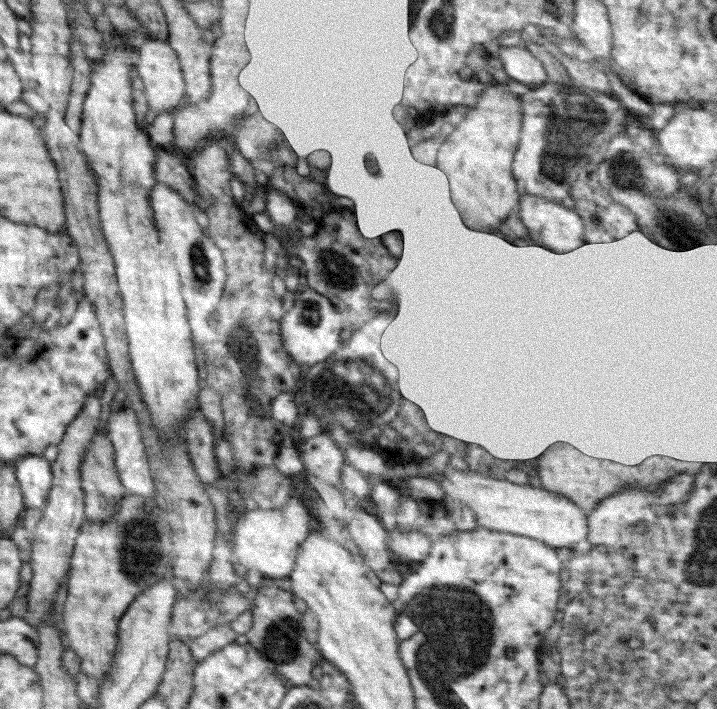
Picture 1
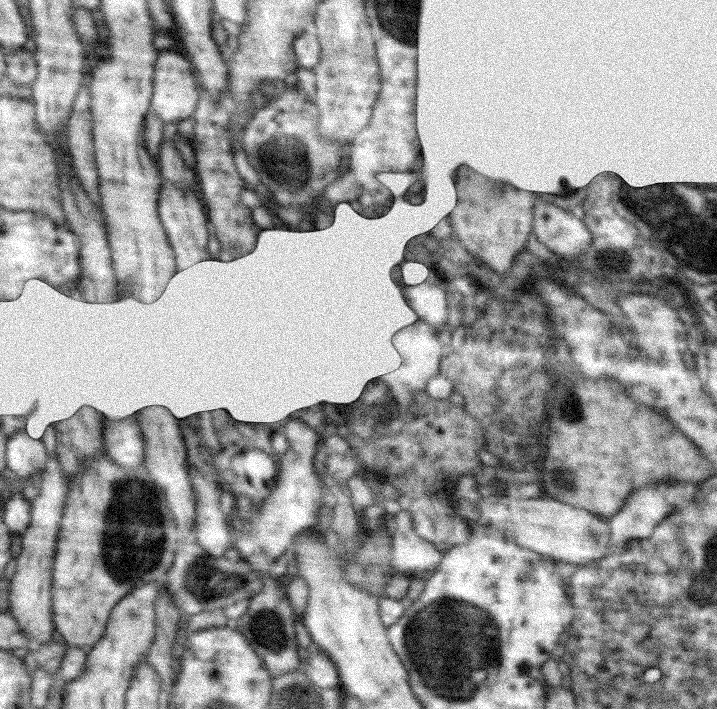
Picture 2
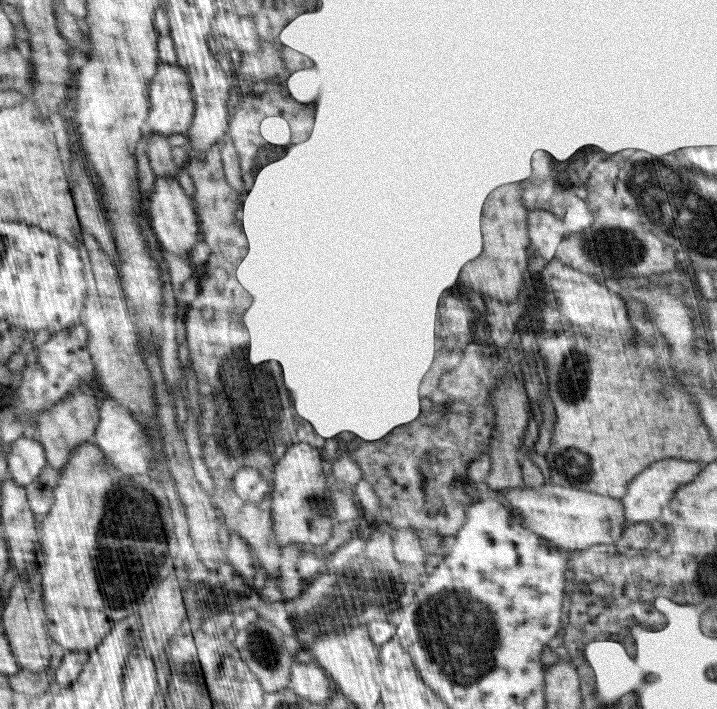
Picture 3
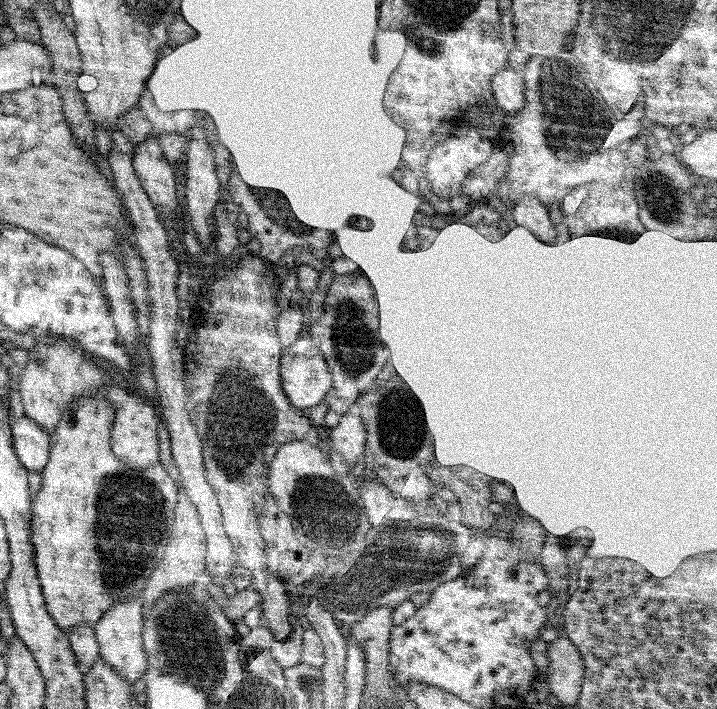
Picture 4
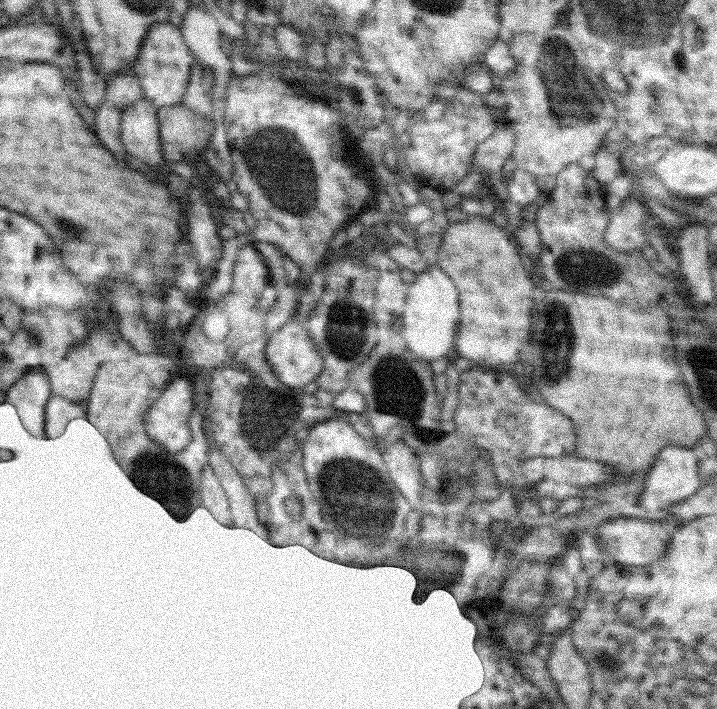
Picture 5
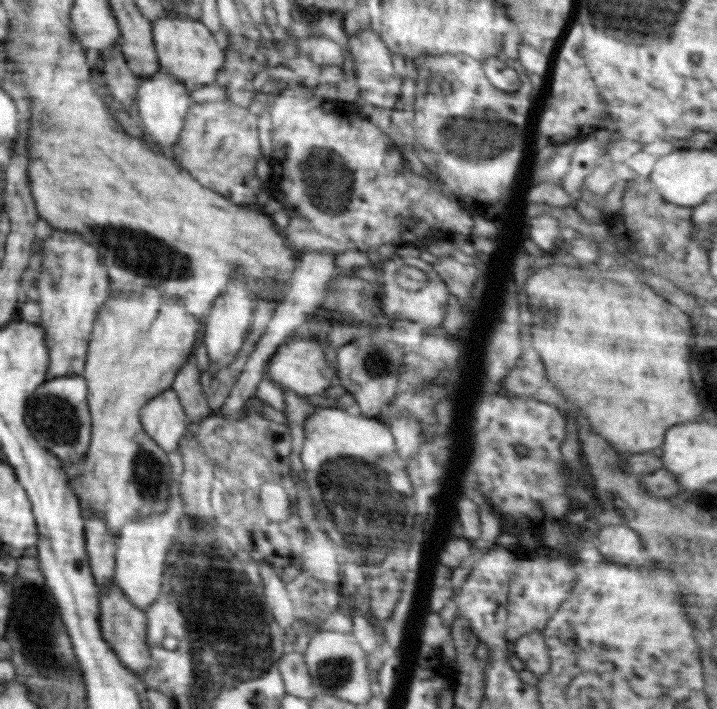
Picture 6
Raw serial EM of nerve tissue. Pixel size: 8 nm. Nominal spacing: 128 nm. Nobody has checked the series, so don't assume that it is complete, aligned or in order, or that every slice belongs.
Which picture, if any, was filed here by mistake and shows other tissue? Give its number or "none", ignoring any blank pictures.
none

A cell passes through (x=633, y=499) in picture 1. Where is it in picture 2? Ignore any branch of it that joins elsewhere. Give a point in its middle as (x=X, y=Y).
(x=646, y=508)

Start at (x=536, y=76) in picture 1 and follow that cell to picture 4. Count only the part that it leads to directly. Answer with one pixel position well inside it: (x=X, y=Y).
(x=508, y=88)

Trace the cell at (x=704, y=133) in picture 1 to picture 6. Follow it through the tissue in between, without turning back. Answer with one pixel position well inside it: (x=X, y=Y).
(x=687, y=177)

